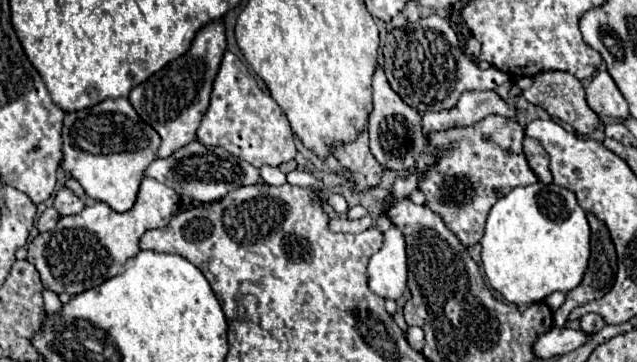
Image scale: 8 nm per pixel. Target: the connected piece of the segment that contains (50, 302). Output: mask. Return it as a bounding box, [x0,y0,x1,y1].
[43,292,63,314]

